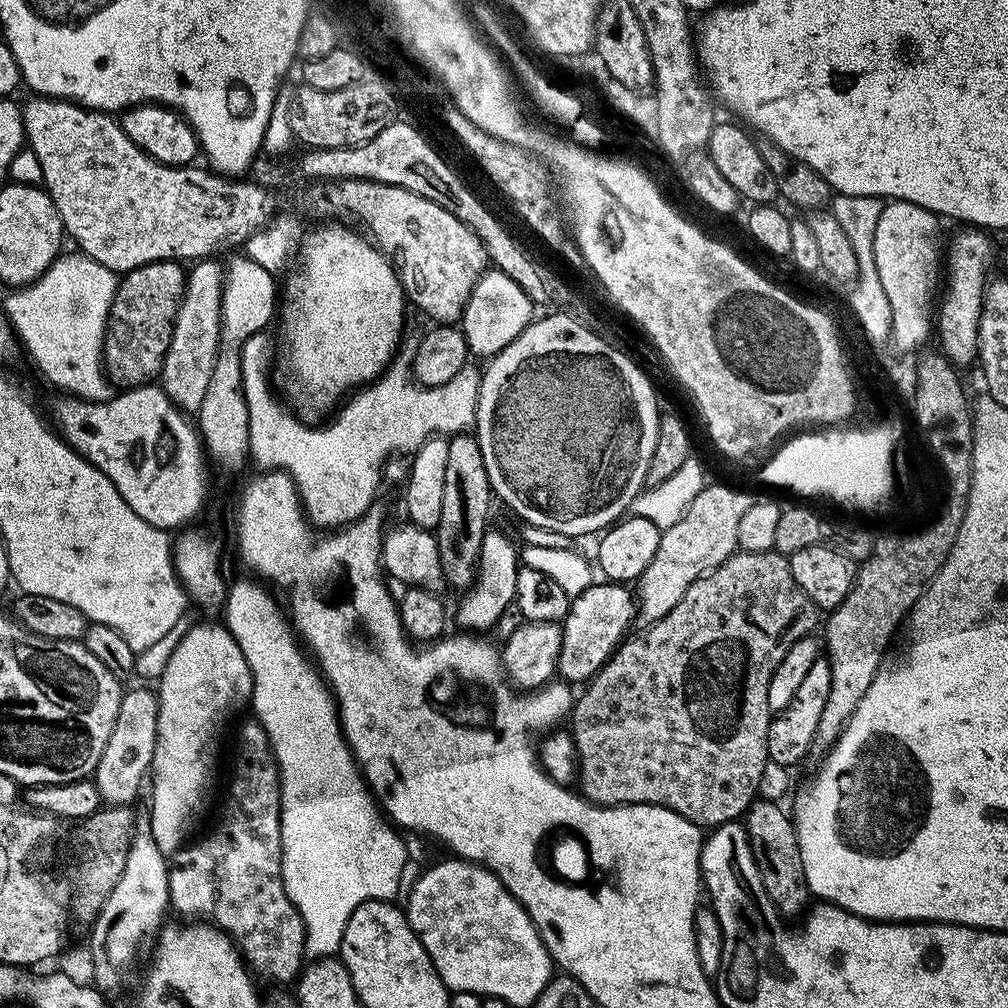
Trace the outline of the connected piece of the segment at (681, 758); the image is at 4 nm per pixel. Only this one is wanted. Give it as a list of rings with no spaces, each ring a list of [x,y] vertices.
[[[737,550],[732,553],[732,556],[726,562],[722,562],[717,568],[712,569],[711,572],[707,572],[702,578],[698,578],[690,586],[690,590],[686,590],[686,594],[682,594],[682,602],[678,602],[678,606],[674,606],[674,610],[670,610],[670,614],[666,614],[658,622],[641,627],[641,632],[633,631],[631,635],[627,637],[621,643],[620,647],[612,653],[611,658],[602,666],[602,670],[598,670],[598,674],[587,681],[584,693],[575,697],[572,705],[572,711],[570,713],[570,731],[574,742],[576,743],[576,759],[578,761],[578,788],[582,793],[585,800],[601,805],[605,808],[615,808],[617,806],[623,806],[625,804],[653,804],[659,808],[665,808],[666,810],[674,810],[674,814],[678,814],[682,818],[686,818],[690,822],[694,822],[701,828],[701,830],[711,830],[718,828],[722,824],[731,824],[739,821],[741,817],[747,813],[748,809],[752,807],[754,801],[758,796],[758,782],[762,778],[762,770],[768,765],[768,751],[766,750],[766,738],[768,737],[768,727],[772,721],[773,712],[770,710],[770,702],[766,702],[766,694],[770,690],[770,678],[774,674],[774,670],[778,666],[778,662],[782,662],[782,658],[786,658],[786,650],[790,650],[790,646],[794,642],[798,642],[804,636],[812,636],[817,631],[818,620],[816,624],[816,615],[818,615],[818,609],[815,604],[810,602],[810,598],[806,598],[806,594],[798,586],[798,582],[794,582],[794,574],[790,570],[788,565],[788,557],[781,556],[779,552],[773,550],[770,552],[746,552],[743,550]]]

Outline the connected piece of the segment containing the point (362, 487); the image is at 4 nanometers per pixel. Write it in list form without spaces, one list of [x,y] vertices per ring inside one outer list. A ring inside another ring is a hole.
[[[267,335],[251,336],[240,349],[242,362],[242,386],[246,406],[250,414],[250,434],[248,451],[251,459],[257,460],[264,470],[279,470],[286,473],[296,484],[305,513],[313,525],[320,530],[339,530],[359,520],[374,501],[376,491],[380,488],[380,467],[395,452],[415,453],[421,443],[441,434],[468,432],[476,422],[477,389],[456,388],[422,388],[412,379],[410,360],[407,355],[397,355],[384,370],[384,375],[373,380],[371,384],[353,391],[343,401],[344,409],[337,414],[336,420],[329,424],[309,426],[305,421],[292,416],[276,401],[272,388],[268,385],[268,363],[272,360],[272,348],[268,345]]]

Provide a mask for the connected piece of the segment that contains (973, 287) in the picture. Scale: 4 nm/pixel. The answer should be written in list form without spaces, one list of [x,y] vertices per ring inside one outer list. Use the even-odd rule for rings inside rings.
[[[968,226],[963,229],[965,232],[960,232],[952,240],[952,245],[947,245],[946,248],[946,280],[948,276],[948,289],[944,292],[944,297],[939,297],[938,311],[934,316],[934,328],[938,333],[940,331],[939,351],[947,357],[949,363],[953,366],[960,364],[977,363],[980,354],[980,343],[978,342],[978,326],[982,318],[982,306],[984,305],[984,289],[990,283],[990,275],[992,264],[997,263],[998,248],[992,245],[992,240],[987,231],[981,230],[975,226]]]

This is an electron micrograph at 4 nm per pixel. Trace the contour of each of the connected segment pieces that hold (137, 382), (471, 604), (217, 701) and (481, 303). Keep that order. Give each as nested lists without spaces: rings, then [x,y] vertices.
[[[155,260],[119,277],[104,327],[104,370],[117,389],[140,388],[144,384],[153,383],[159,377],[166,362],[166,350],[170,350],[178,306],[184,296],[185,279],[185,265],[175,260]]]
[[[485,531],[480,547],[480,557],[476,563],[476,579],[472,587],[463,593],[464,601],[454,608],[454,620],[461,624],[463,631],[468,634],[484,634],[487,630],[495,629],[502,612],[508,606],[516,603],[515,586],[521,567],[521,557],[518,555],[518,544],[515,539],[503,536],[500,532]]]
[[[223,623],[196,624],[173,646],[160,676],[156,745],[150,769],[151,826],[158,850],[175,854],[189,839],[188,831],[212,784],[220,735],[228,719],[251,698],[252,671],[238,642]]]
[[[498,270],[485,272],[474,286],[470,294],[470,302],[466,302],[462,321],[462,331],[468,343],[469,353],[473,357],[497,356],[506,346],[510,346],[510,342],[514,342],[514,338],[518,338],[518,334],[522,334],[524,328],[532,323],[534,319],[532,311],[534,311],[532,299],[522,290],[522,286],[518,286],[518,282],[514,282],[514,278]]]

